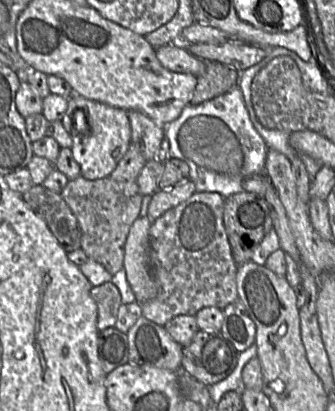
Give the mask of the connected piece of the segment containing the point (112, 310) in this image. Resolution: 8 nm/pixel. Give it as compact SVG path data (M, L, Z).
M106 282L99 286L92 287L91 297L98 308L98 331L114 327L119 308L122 304L119 289L113 283Z

